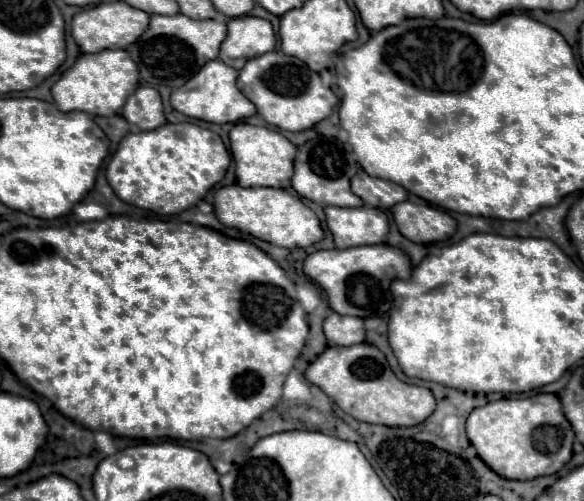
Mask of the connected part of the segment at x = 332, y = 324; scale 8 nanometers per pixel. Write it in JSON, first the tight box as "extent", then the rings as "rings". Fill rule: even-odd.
{"extent":[323,312,365,346],"rings":[[[331,312],[323,320],[323,332],[327,336],[329,346],[351,346],[365,340],[363,320],[355,316],[339,316]]]}

